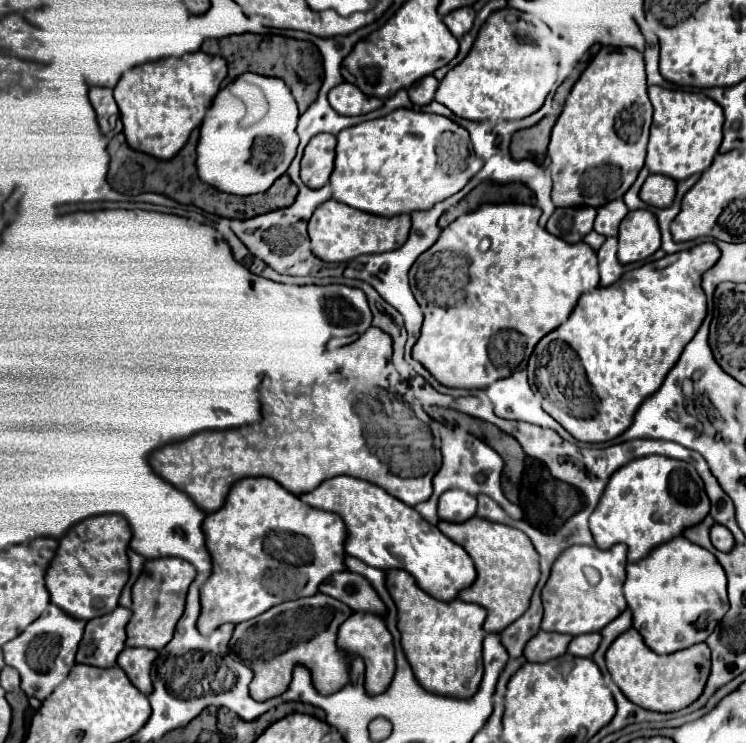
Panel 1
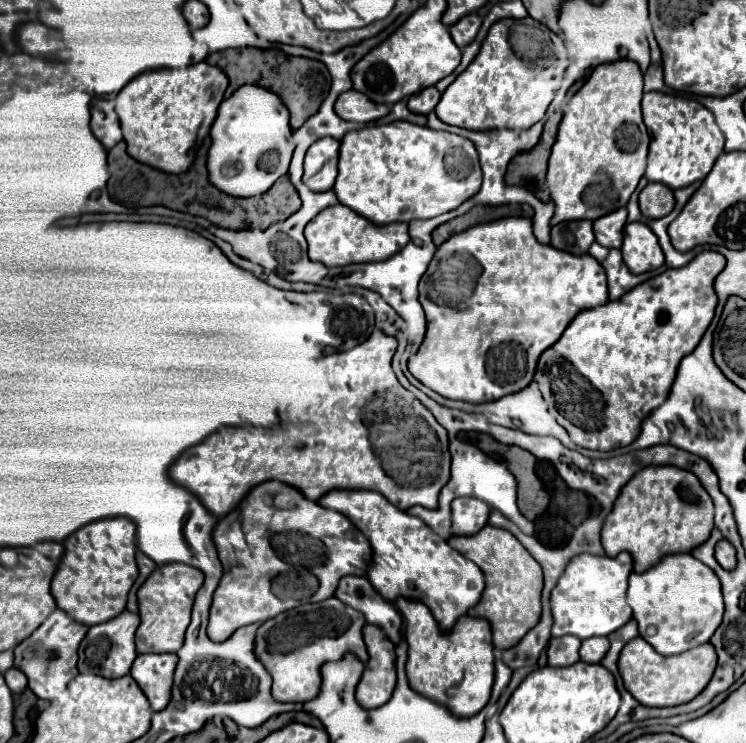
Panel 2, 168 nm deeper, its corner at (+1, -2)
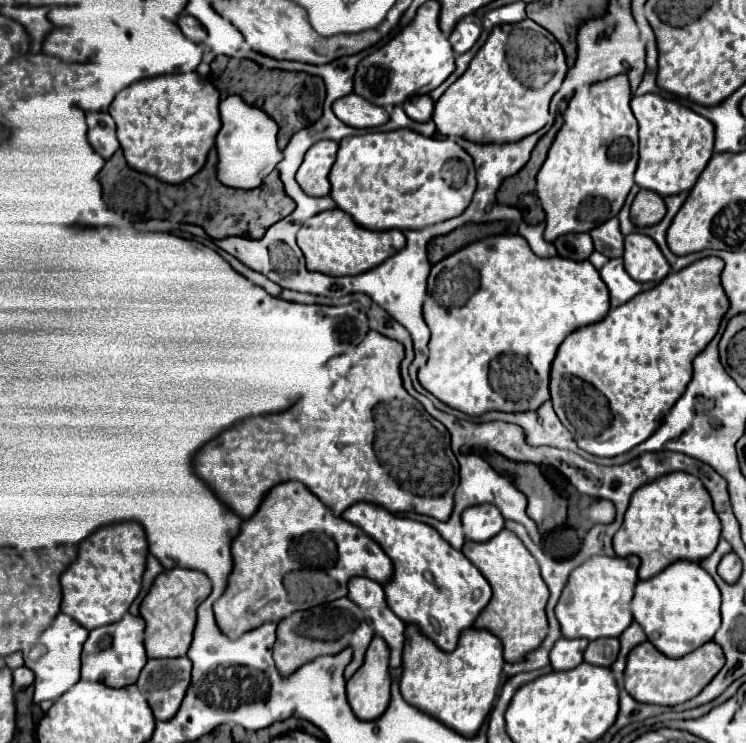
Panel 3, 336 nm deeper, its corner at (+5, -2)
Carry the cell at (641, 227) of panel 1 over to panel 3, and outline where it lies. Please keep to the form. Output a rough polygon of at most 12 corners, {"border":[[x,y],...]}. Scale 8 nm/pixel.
{"border":[[652,237],[624,239],[624,267],[660,283],[672,267]]}

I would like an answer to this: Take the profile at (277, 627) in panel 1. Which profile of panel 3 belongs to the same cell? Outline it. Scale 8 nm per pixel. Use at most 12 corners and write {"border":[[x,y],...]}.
{"border":[[348,597],[296,611],[278,625],[282,675],[320,655],[354,649],[354,671],[374,637]]}

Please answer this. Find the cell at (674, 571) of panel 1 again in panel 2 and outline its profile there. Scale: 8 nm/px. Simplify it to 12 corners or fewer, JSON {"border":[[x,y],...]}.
{"border":[[672,553],[628,579],[640,637],[660,655],[722,623],[716,573]]}

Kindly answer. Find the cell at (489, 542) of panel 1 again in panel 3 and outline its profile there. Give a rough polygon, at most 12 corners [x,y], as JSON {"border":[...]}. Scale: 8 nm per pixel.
{"border":[[508,529],[462,551],[494,593],[474,627],[524,661],[548,633],[550,591]]}

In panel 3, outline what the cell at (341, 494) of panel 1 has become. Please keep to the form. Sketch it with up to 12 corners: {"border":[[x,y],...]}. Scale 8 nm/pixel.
{"border":[[372,503],[342,517],[394,561],[390,609],[454,651],[492,599],[430,525]]}

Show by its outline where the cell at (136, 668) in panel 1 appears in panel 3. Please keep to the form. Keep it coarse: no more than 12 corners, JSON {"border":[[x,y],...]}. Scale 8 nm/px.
{"border":[[188,657],[150,659],[136,687],[158,721],[178,713],[190,685]]}

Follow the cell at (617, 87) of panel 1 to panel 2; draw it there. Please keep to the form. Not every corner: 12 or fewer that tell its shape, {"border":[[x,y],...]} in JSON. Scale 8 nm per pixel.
{"border":[[594,67],[548,161],[552,225],[624,207],[646,171],[644,77]]}

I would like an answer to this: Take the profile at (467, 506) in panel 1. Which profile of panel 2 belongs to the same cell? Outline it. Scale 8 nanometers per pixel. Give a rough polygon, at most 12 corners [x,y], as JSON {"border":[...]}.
{"border":[[452,501],[452,533],[474,535],[486,525],[490,505]]}

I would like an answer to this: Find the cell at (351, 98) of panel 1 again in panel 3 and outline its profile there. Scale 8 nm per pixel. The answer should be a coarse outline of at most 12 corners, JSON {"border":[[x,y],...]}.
{"border":[[356,93],[336,101],[334,113],[356,129],[380,127],[386,109]]}

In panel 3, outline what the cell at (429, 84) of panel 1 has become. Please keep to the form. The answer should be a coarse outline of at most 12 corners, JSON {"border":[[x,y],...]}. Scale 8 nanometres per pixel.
{"border":[[428,95],[412,97],[404,105],[410,119],[432,119],[434,101]]}

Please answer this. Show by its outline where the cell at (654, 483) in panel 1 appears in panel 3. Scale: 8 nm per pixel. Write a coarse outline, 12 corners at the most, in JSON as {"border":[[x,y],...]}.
{"border":[[676,471],[632,495],[614,535],[638,577],[702,561],[720,519],[698,477]]}

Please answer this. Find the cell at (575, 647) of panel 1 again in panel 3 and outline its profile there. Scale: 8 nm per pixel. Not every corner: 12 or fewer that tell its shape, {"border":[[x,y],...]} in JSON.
{"border":[[618,639],[590,641],[584,659],[610,667],[620,651]]}

